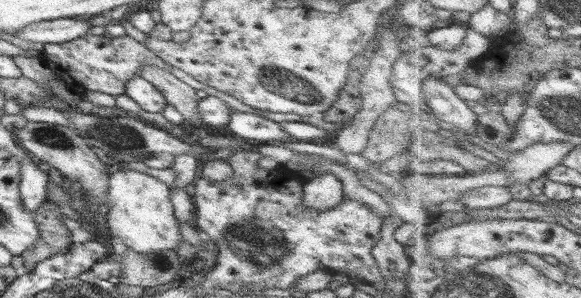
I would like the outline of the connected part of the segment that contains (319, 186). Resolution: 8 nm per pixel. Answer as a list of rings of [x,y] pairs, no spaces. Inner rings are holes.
[[[331,172],[314,173],[310,181],[303,183],[303,207],[323,211],[340,202],[342,183]]]

